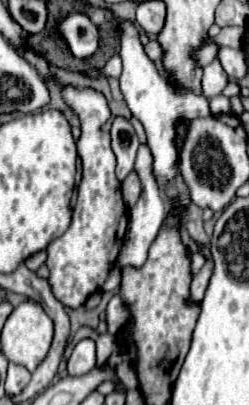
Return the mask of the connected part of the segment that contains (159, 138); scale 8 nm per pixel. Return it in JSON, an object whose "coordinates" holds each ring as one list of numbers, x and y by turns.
{"coordinates":[[131,20,119,22,119,56,123,60,123,72,121,72,121,92,125,96,125,102,131,110,131,114,141,120,147,132,147,144,151,148,153,156,153,172,155,180,159,184,161,196,169,208,169,212,183,212,191,206,191,196,187,192,187,184,183,184,183,176,179,172,179,150,175,148,175,132,179,124,189,124,193,118,209,116,209,102,205,96,195,92,179,92,175,90,165,76,159,74,153,60,145,54,145,48,139,40,139,30]]}

